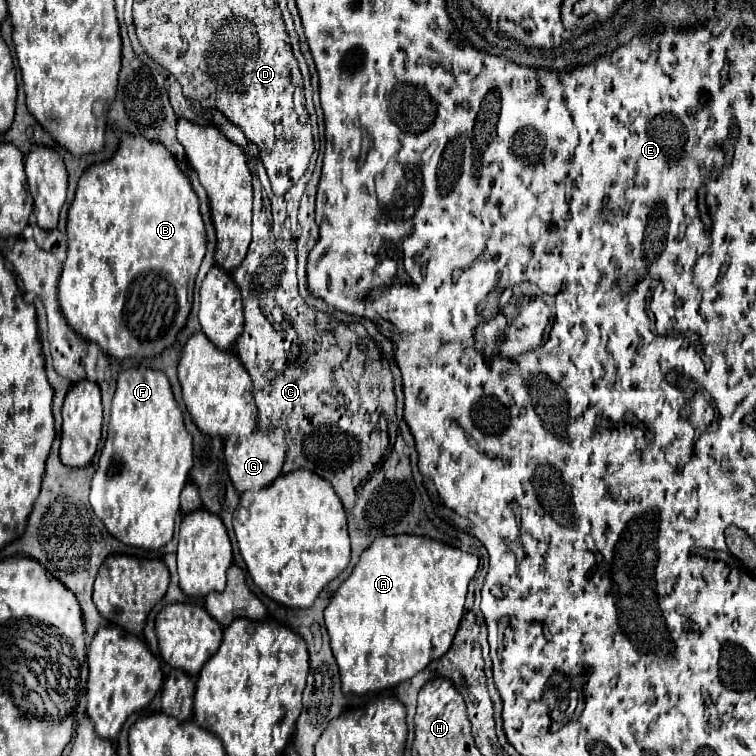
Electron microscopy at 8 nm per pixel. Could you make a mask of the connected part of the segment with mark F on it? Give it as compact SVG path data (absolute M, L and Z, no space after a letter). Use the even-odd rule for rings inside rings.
M150 368L122 370L118 376L110 432L90 488L90 504L98 520L120 542L158 550L172 540L180 494L192 464L192 436L184 428L164 372Z

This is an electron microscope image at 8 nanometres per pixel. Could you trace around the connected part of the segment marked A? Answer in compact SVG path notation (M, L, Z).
M384 536L370 544L348 580L334 592L324 610L332 652L340 668L342 692L364 696L392 688L424 670L432 660L446 654L464 612L468 582L476 574L478 558L460 548L424 536Z

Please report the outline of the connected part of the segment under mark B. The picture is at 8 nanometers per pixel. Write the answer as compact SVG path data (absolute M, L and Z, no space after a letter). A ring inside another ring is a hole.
M126 136L126 140L120 142L120 148L116 150L112 160L96 164L82 174L74 202L68 212L66 234L68 234L68 258L64 262L62 274L60 274L58 302L60 302L62 314L66 316L66 322L74 328L74 332L78 332L88 342L96 342L106 354L110 354L118 360L158 356L164 348L172 346L178 332L184 328L190 308L192 308L194 280L196 280L200 262L206 252L206 228L204 228L204 222L202 222L202 216L198 210L198 196L190 188L190 182L186 180L186 176L176 166L176 160L170 154L170 150L162 148L162 144L154 144L152 140L146 140L144 136Z

